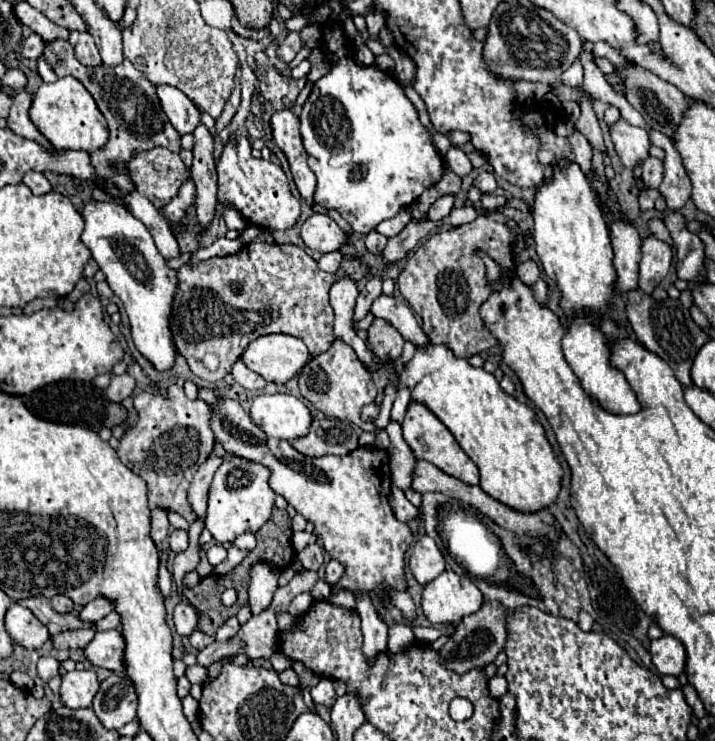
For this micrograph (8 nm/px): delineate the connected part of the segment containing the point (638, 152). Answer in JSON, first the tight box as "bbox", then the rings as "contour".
{"bbox":[610,118,650,168],"contour":[[[620,118],[618,122],[614,122],[610,126],[610,136],[612,136],[616,152],[626,168],[634,168],[638,162],[646,160],[650,140],[648,140],[648,132],[644,128],[632,126],[624,118]]]}

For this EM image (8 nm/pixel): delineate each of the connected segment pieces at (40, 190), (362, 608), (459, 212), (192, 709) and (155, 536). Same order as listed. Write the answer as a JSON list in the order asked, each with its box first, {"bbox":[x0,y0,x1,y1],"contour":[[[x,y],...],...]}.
[{"bbox":[22,172,52,194],"contour":[[[28,172],[22,180],[34,194],[48,194],[52,188],[50,188],[50,182],[46,180],[46,176],[42,172]]]},{"bbox":[356,592,388,660],"contour":[[[364,592],[356,594],[356,610],[362,618],[362,634],[364,634],[364,656],[368,660],[374,660],[374,656],[382,650],[386,650],[386,636],[388,626],[382,622],[376,604],[372,598]]]},{"bbox":[442,208,480,226],"contour":[[[454,208],[450,212],[450,216],[442,222],[442,224],[452,224],[452,226],[462,226],[462,224],[470,224],[480,216],[480,212],[476,208]]]},{"bbox":[182,696,198,722],"contour":[[[192,696],[182,698],[182,706],[184,706],[184,716],[188,718],[188,722],[198,720],[198,702]]]},{"bbox":[152,510,170,544],"contour":[[[152,510],[152,540],[156,544],[160,544],[164,538],[168,538],[168,528],[170,528],[170,522],[168,522],[168,512],[166,510]]]}]

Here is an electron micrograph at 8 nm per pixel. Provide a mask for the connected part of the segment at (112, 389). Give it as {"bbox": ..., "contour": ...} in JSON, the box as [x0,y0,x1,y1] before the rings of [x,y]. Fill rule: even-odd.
{"bbox":[106,374,136,402],"contour":[[[130,374],[114,376],[112,382],[110,382],[110,386],[106,388],[106,396],[108,396],[108,400],[112,400],[112,402],[122,402],[124,398],[132,396],[134,388],[136,388],[136,380],[134,380]]]}

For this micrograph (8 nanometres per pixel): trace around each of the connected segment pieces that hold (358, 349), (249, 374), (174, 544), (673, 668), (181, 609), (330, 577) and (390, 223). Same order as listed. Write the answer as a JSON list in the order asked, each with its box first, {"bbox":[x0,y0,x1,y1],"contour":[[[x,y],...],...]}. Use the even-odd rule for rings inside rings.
[{"bbox":[330,276,372,364],"contour":[[[342,276],[340,280],[336,280],[330,288],[330,304],[334,308],[334,336],[346,344],[350,344],[354,348],[354,352],[358,354],[358,358],[364,364],[372,364],[370,362],[370,352],[364,344],[362,338],[356,336],[356,330],[352,328],[352,316],[354,316],[354,306],[356,306],[356,298],[358,298],[358,290],[356,290],[356,282],[350,276]]]},{"bbox":[232,360,268,390],"contour":[[[238,360],[238,362],[234,364],[232,376],[234,376],[234,380],[236,380],[240,386],[244,386],[244,388],[248,388],[248,390],[260,390],[260,388],[264,388],[264,386],[268,384],[262,376],[258,376],[258,374],[252,372],[252,370],[248,370],[248,368],[242,364],[242,360]]]},{"bbox":[170,530,188,552],"contour":[[[174,530],[170,534],[170,550],[184,552],[188,548],[188,534],[184,530]]]},{"bbox":[650,634,686,676],"contour":[[[664,634],[658,640],[650,642],[650,656],[652,656],[652,664],[656,666],[656,670],[660,674],[672,674],[678,676],[684,670],[684,662],[686,662],[686,652],[680,640],[676,640],[674,636]]]},{"bbox":[174,602,198,638],"contour":[[[186,602],[176,604],[176,608],[174,608],[174,628],[182,638],[190,636],[190,632],[196,630],[196,622],[198,622],[196,610],[190,604],[186,604]]]},{"bbox":[326,560,344,584],"contour":[[[330,560],[330,562],[326,564],[326,582],[328,582],[328,584],[334,584],[334,582],[338,582],[342,576],[344,576],[344,566],[342,566],[338,560]]]},{"bbox":[376,210,410,238],"contour":[[[406,210],[406,212],[402,212],[402,216],[394,216],[394,218],[390,218],[390,220],[380,222],[380,224],[376,226],[376,232],[378,232],[378,234],[384,234],[386,238],[392,238],[392,236],[398,236],[408,222],[410,222],[410,212]]]}]

